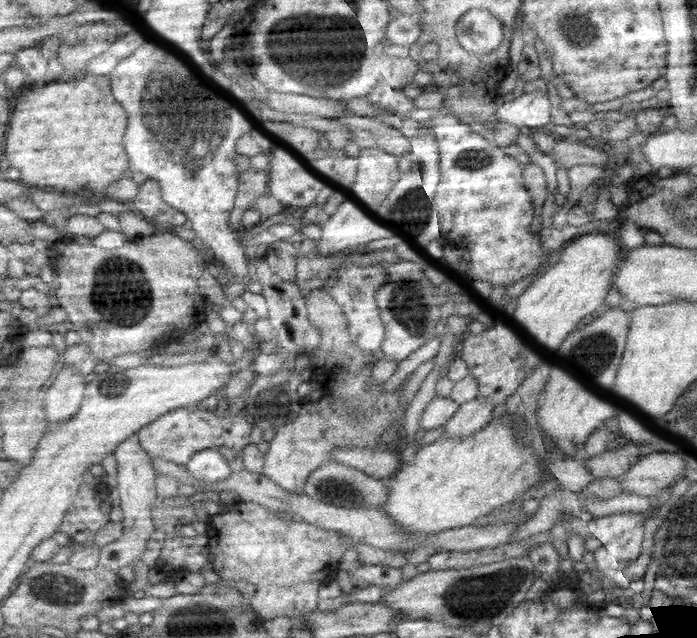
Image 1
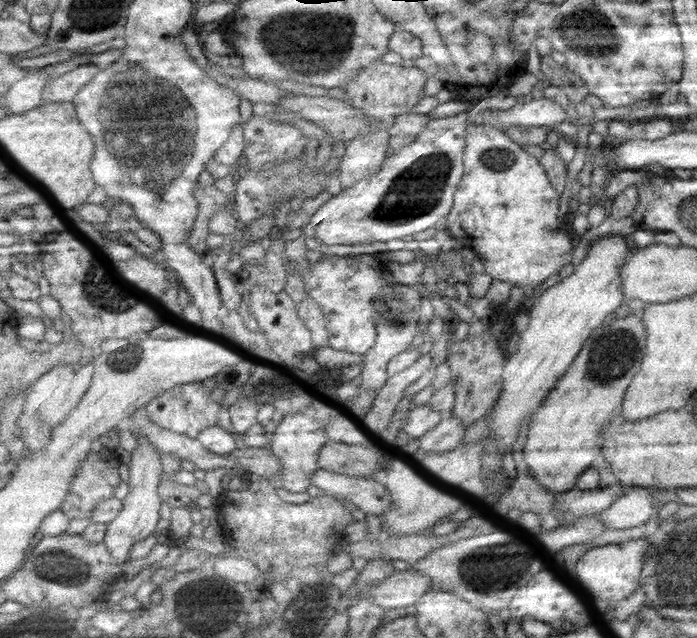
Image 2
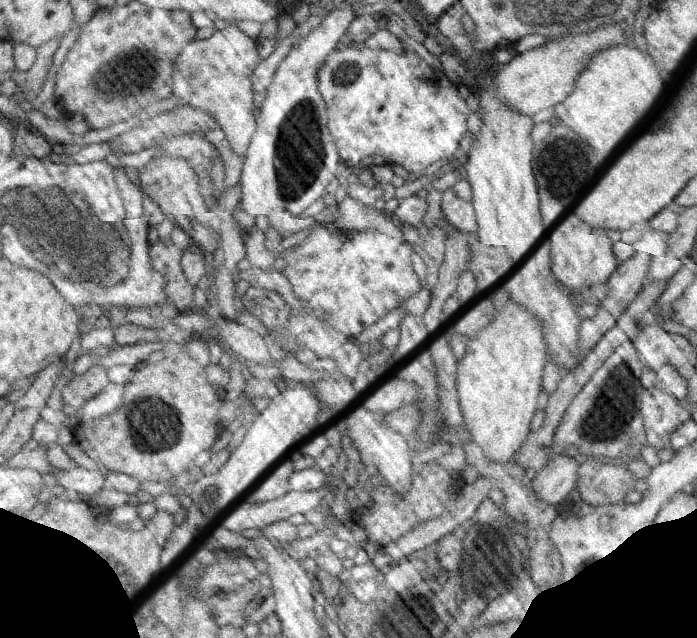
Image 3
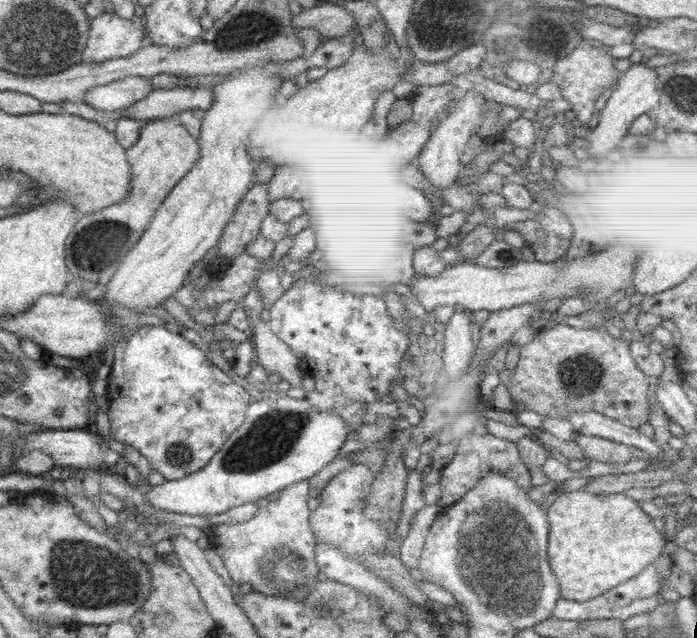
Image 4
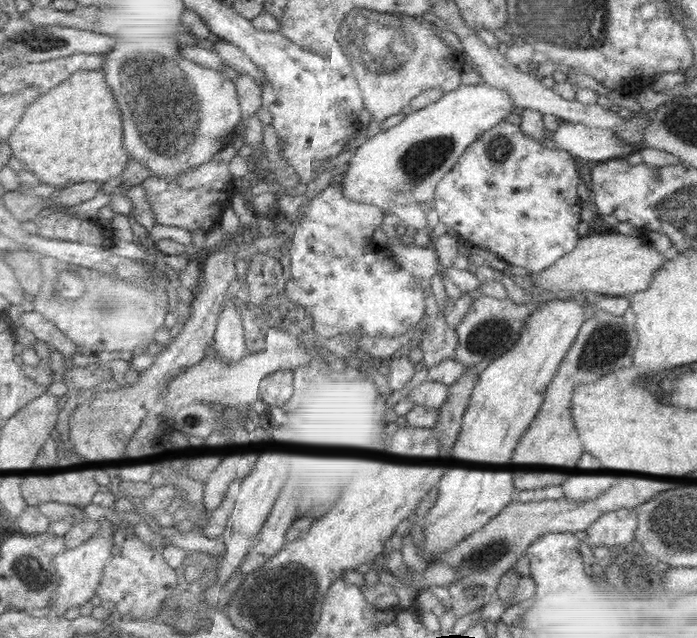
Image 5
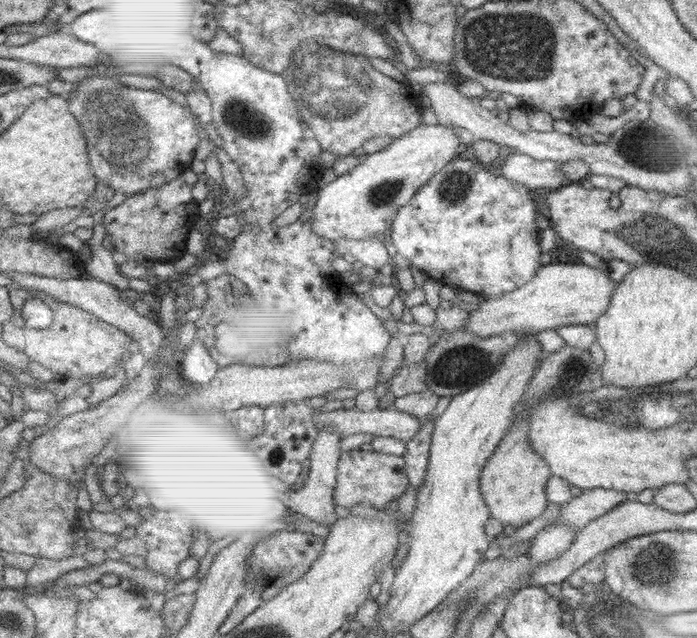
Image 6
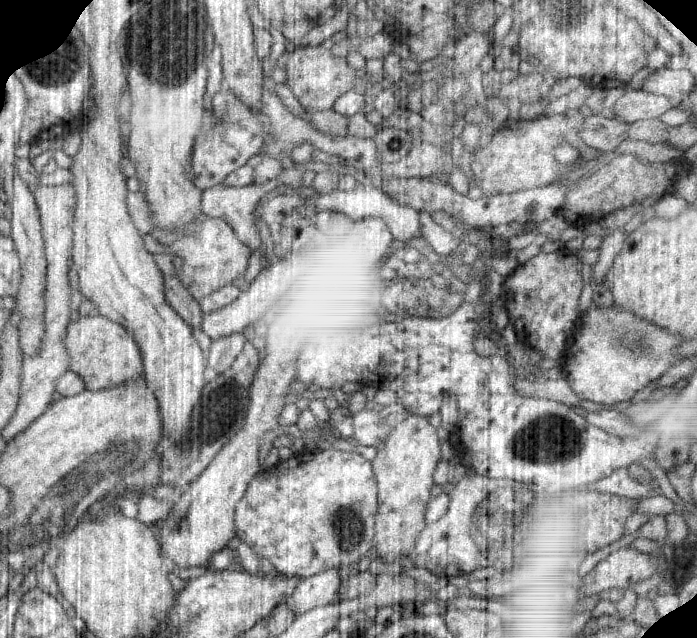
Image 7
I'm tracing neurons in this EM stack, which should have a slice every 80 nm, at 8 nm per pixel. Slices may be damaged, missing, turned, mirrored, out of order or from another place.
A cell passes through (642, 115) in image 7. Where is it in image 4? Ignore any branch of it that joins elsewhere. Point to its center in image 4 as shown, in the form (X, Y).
(674, 398)

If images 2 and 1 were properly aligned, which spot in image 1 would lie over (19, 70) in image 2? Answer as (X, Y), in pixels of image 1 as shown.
(62, 38)

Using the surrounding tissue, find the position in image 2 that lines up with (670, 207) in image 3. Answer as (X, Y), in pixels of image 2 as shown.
(669, 493)

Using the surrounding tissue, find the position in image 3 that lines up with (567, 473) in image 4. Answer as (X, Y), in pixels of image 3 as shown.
(92, 345)

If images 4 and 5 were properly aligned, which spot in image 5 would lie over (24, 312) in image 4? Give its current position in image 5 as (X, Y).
(669, 271)

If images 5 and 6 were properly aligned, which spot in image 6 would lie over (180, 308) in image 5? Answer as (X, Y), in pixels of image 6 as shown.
(147, 330)

